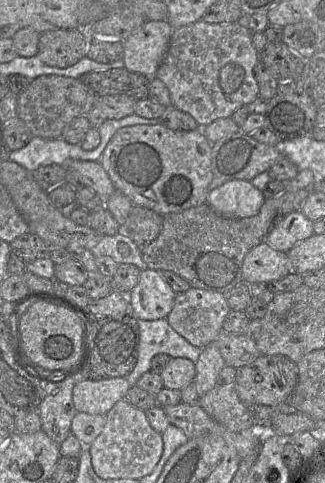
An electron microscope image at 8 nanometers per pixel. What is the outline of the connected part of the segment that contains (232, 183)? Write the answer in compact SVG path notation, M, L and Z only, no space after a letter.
M230 180L211 190L207 203L227 218L247 218L256 215L266 198L250 181Z

